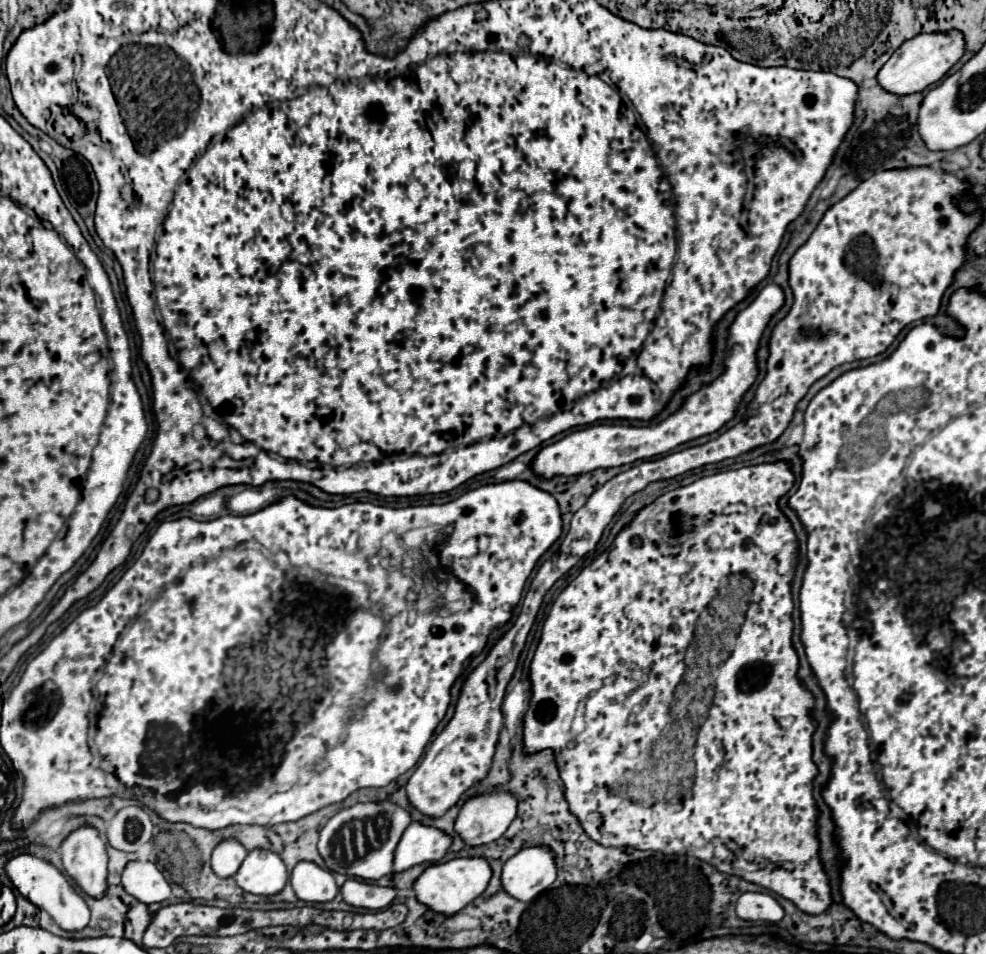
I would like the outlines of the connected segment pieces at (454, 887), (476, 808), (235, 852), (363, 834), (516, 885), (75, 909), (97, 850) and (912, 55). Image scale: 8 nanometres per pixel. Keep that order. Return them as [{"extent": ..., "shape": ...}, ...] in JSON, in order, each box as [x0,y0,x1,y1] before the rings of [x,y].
[{"extent":[412,858,492,916],"shape":[[[454,858],[442,864],[428,866],[422,872],[422,876],[414,882],[412,894],[418,898],[420,904],[428,906],[430,910],[444,916],[452,916],[452,914],[458,914],[466,904],[470,904],[486,890],[490,876],[492,876],[492,870],[484,858]]]},{"extent":[454,792,518,846],"shape":[[[508,792],[470,798],[454,824],[454,830],[468,846],[482,846],[498,840],[516,818],[518,800]]]},{"extent":[212,840,246,878],"shape":[[[224,840],[216,846],[216,850],[212,852],[212,870],[216,876],[220,878],[230,878],[238,872],[240,864],[246,858],[246,848],[236,842],[236,840]]]},{"extent":[318,802,410,880],"shape":[[[360,802],[352,808],[340,810],[336,816],[328,820],[328,824],[320,832],[318,852],[330,872],[362,880],[380,880],[382,876],[392,872],[394,848],[410,822],[410,814],[398,804]]]},{"extent":[500,848,556,900],"shape":[[[522,848],[502,866],[500,884],[516,900],[532,900],[556,880],[554,856],[548,848]]]},{"extent":[6,854,90,932],"shape":[[[20,854],[16,858],[12,858],[6,864],[6,874],[10,876],[10,880],[14,882],[14,886],[30,900],[34,902],[38,908],[44,908],[54,920],[56,924],[66,930],[66,932],[78,932],[82,928],[88,926],[90,922],[90,910],[86,906],[86,902],[82,900],[80,894],[74,892],[74,888],[68,884],[66,876],[60,874],[52,864],[48,864],[46,860],[40,860],[36,856],[30,854]]]},{"extent":[60,826,108,898],"shape":[[[86,826],[86,828],[78,828],[74,830],[60,846],[62,852],[62,864],[66,868],[66,872],[70,874],[70,878],[92,898],[102,898],[108,890],[108,854],[106,854],[106,842],[98,836],[96,828]]]},{"extent":[876,30,964,94],"shape":[[[950,30],[946,34],[928,34],[928,42],[924,42],[924,34],[918,34],[912,40],[906,40],[892,56],[890,60],[880,68],[876,74],[876,80],[882,90],[888,90],[890,94],[914,94],[922,92],[930,84],[938,82],[964,54],[964,38],[958,30]]]}]

